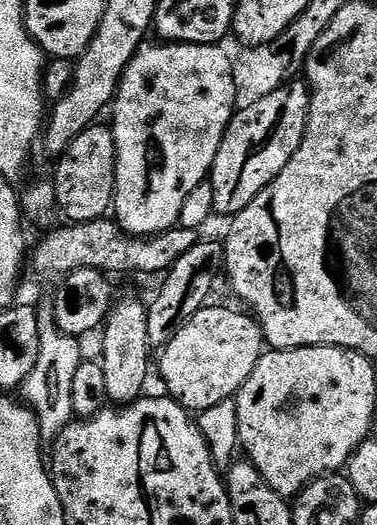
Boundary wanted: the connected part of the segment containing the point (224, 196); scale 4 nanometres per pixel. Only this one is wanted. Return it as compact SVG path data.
M294 79L291 85L282 83L278 90L257 100L252 107L235 112L208 178L215 190L215 214L233 215L244 211L244 207L248 207L248 203L284 171L288 159L296 155L304 139L309 114L310 87L302 79Z

